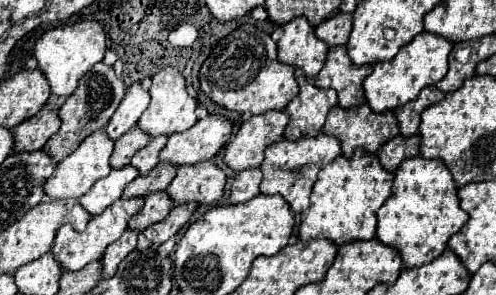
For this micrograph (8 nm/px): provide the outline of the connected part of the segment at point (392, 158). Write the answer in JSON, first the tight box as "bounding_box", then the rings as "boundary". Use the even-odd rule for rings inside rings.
{"bounding_box":[380,134,420,172],"boundary":[[[414,134],[414,136],[396,136],[392,138],[390,142],[386,142],[380,150],[380,164],[388,170],[388,172],[394,172],[400,162],[404,158],[410,158],[410,156],[418,156],[420,154],[420,136]]]}

